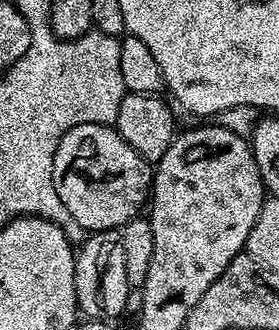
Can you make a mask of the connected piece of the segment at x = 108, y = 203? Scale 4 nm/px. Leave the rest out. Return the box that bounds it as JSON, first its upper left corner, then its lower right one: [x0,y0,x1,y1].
[52,122,150,226]

